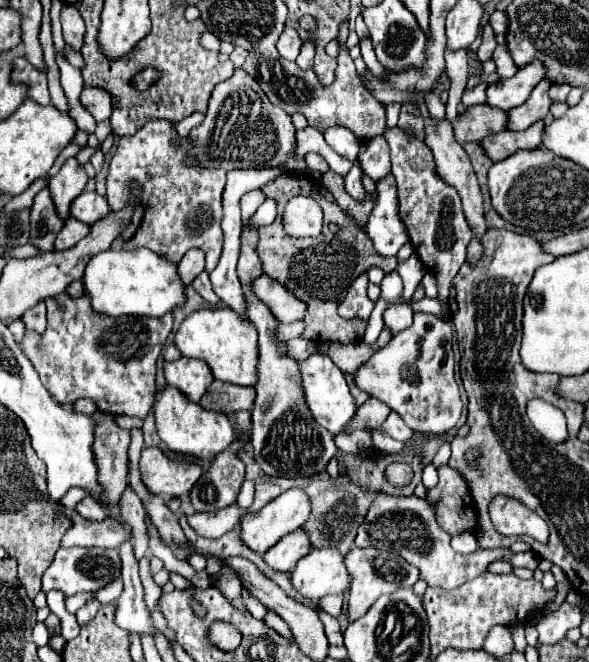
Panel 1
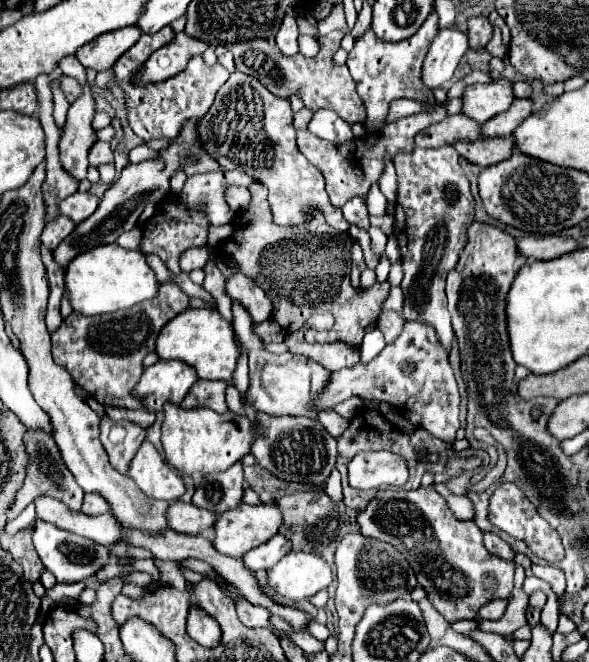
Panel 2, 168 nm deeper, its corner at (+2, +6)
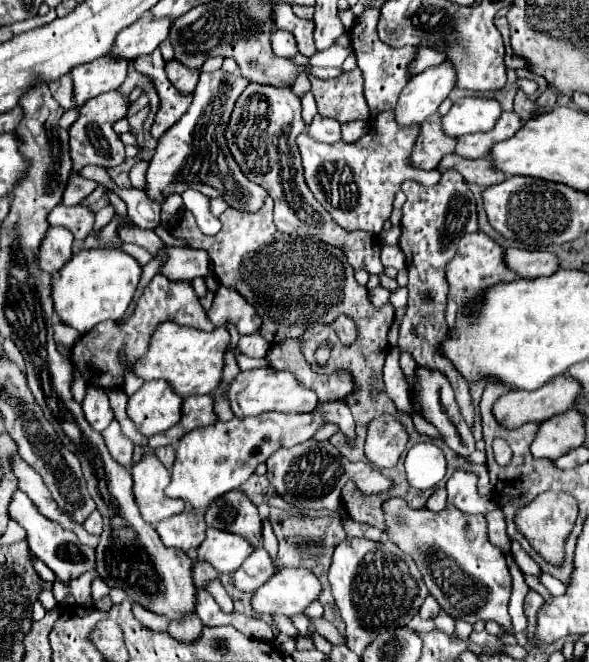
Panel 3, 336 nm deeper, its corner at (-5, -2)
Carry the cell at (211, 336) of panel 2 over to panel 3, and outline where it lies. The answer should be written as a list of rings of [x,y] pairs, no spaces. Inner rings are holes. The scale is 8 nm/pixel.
[[[164,322],[152,334],[150,350],[146,352],[146,356],[134,364],[134,374],[138,374],[146,382],[168,380],[172,388],[178,394],[182,394],[182,398],[194,394],[212,394],[222,382],[224,356],[228,352],[228,346],[230,346],[230,334],[224,326],[214,328],[212,332],[202,332],[174,322]]]

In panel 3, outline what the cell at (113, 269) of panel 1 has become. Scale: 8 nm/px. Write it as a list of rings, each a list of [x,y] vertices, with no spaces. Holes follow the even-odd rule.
[[[82,250],[72,254],[70,262],[52,280],[54,308],[60,320],[80,334],[86,334],[100,322],[120,320],[130,308],[140,284],[142,266],[122,250]]]

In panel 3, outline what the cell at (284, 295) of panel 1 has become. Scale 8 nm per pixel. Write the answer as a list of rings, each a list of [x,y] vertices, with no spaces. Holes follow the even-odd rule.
[[[220,286],[214,304],[208,310],[208,318],[214,326],[224,326],[226,322],[234,322],[240,334],[256,334],[262,326],[262,318],[256,308],[234,288]]]

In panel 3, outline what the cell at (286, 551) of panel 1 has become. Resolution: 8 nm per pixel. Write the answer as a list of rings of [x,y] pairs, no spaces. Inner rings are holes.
[[[256,548],[250,558],[236,570],[232,572],[234,584],[244,590],[244,592],[254,592],[258,590],[262,584],[266,584],[266,580],[276,572],[274,560],[272,556],[264,550],[264,548]]]

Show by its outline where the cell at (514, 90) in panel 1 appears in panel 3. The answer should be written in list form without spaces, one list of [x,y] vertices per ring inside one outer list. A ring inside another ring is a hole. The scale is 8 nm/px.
[[[464,96],[456,100],[450,112],[442,118],[442,128],[450,136],[488,132],[502,114],[502,106],[494,98]]]

